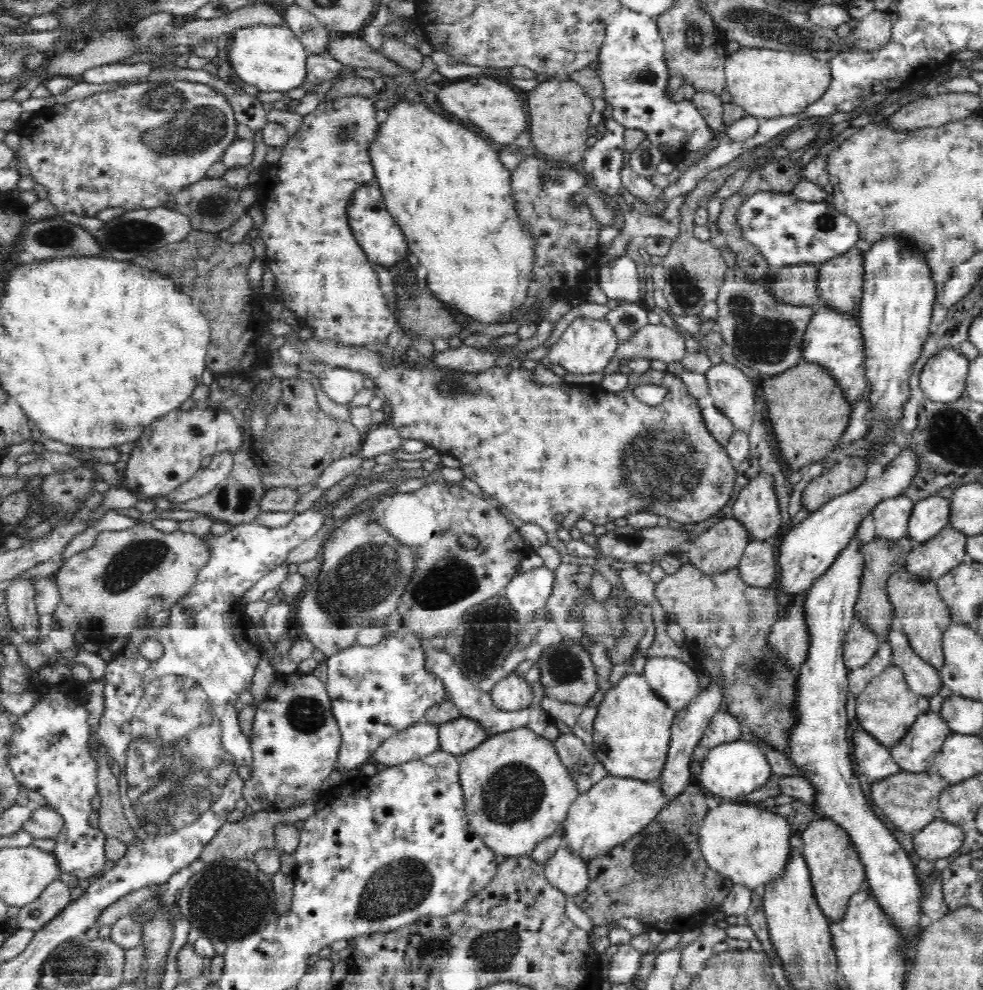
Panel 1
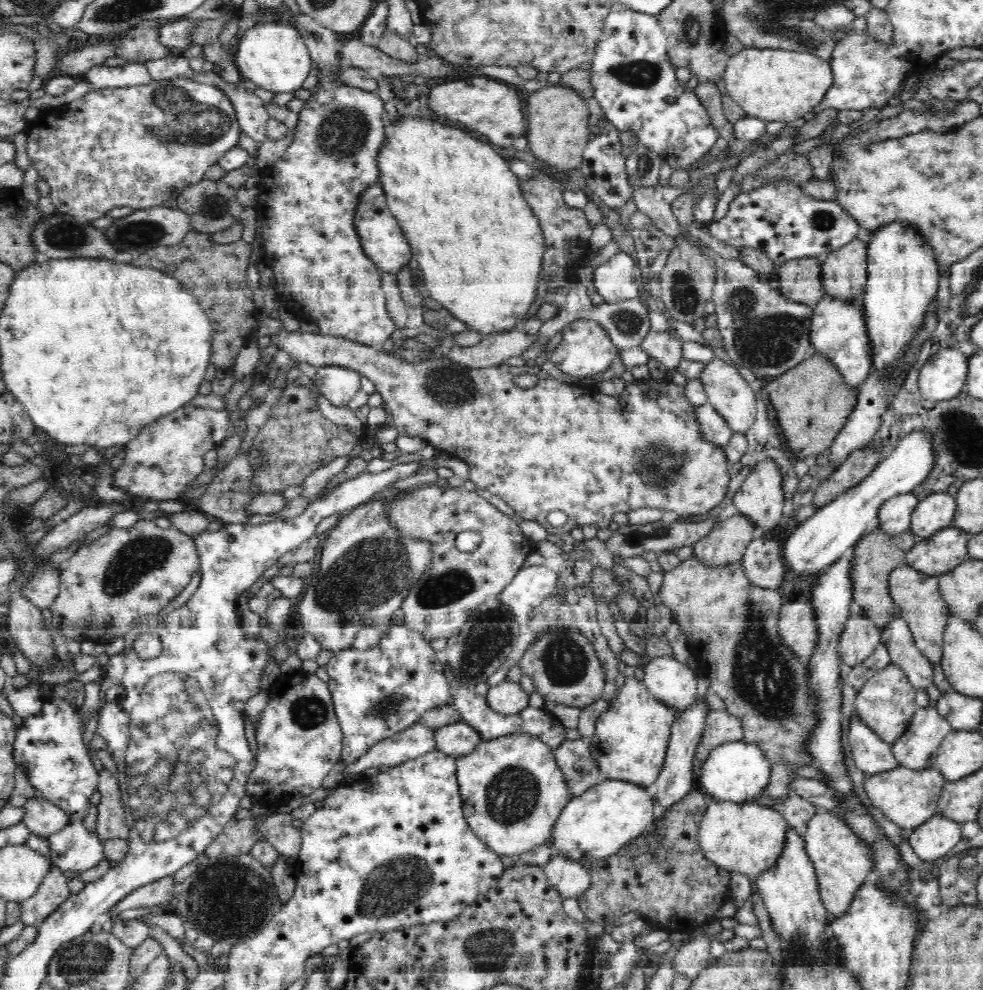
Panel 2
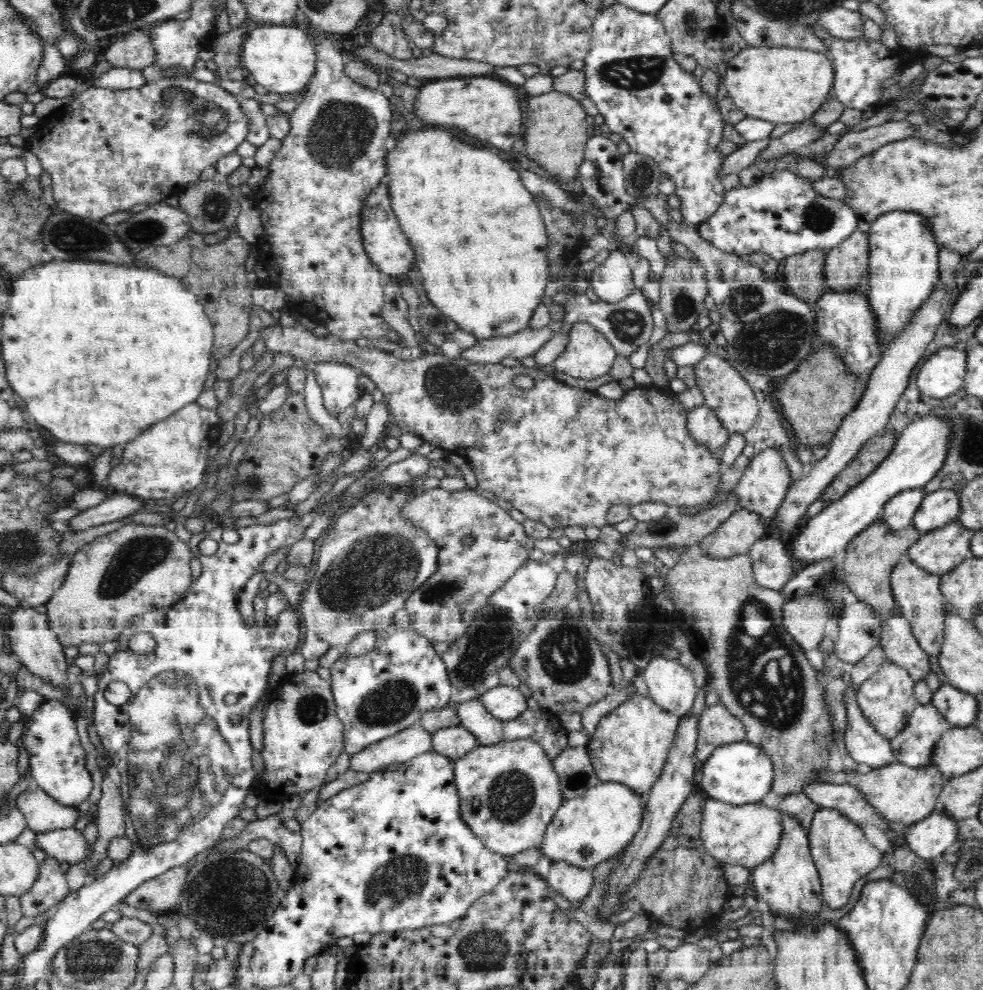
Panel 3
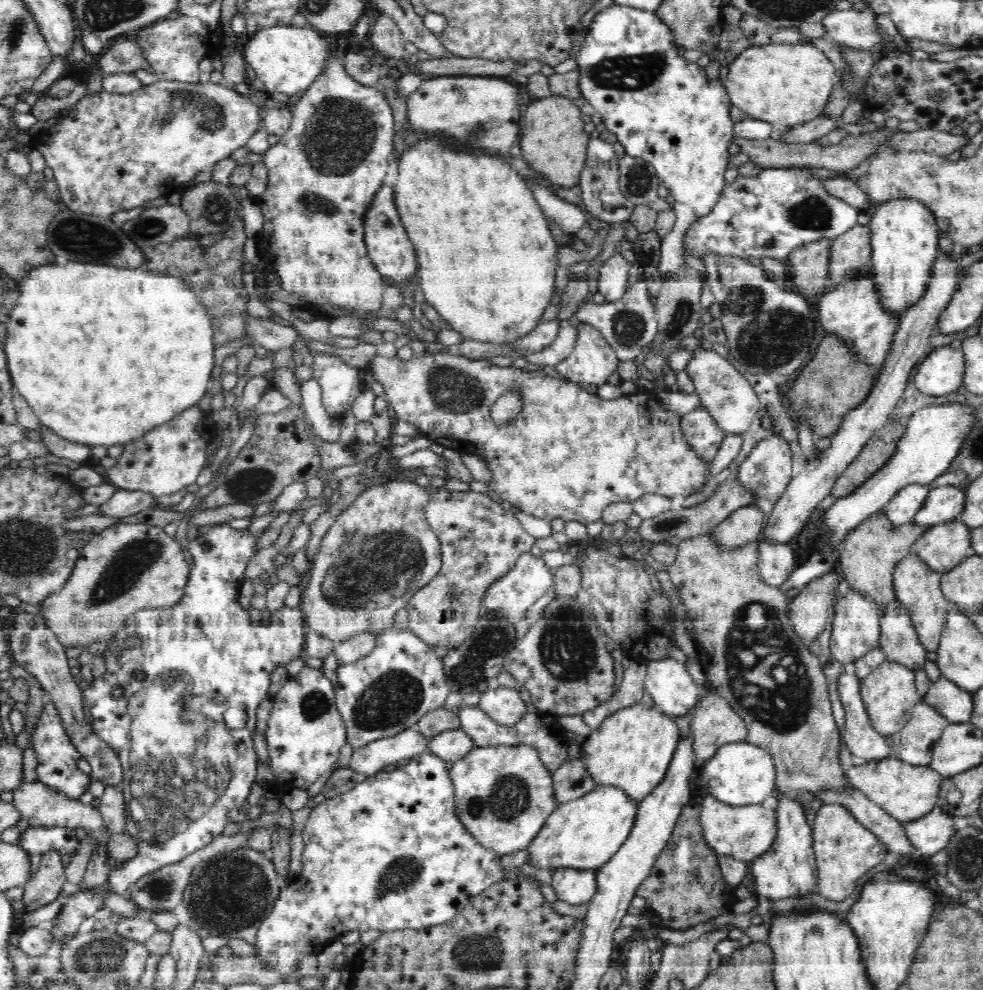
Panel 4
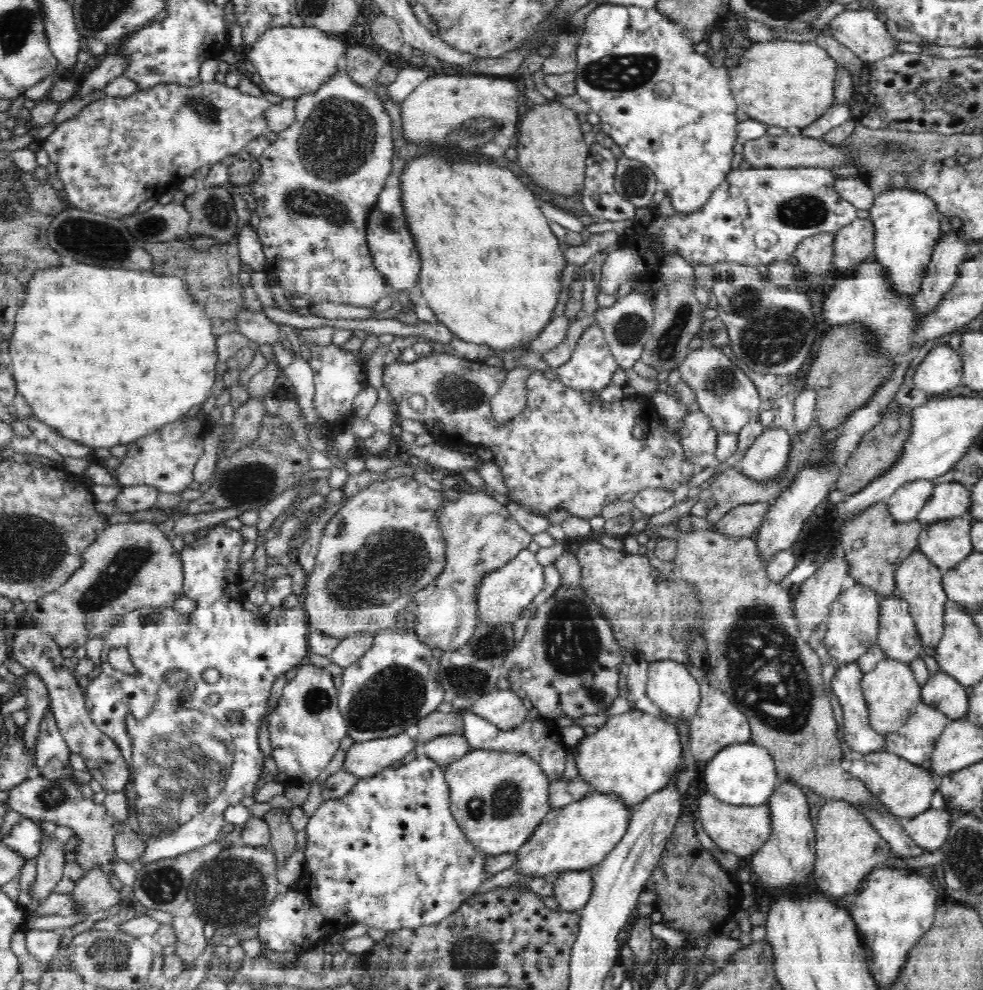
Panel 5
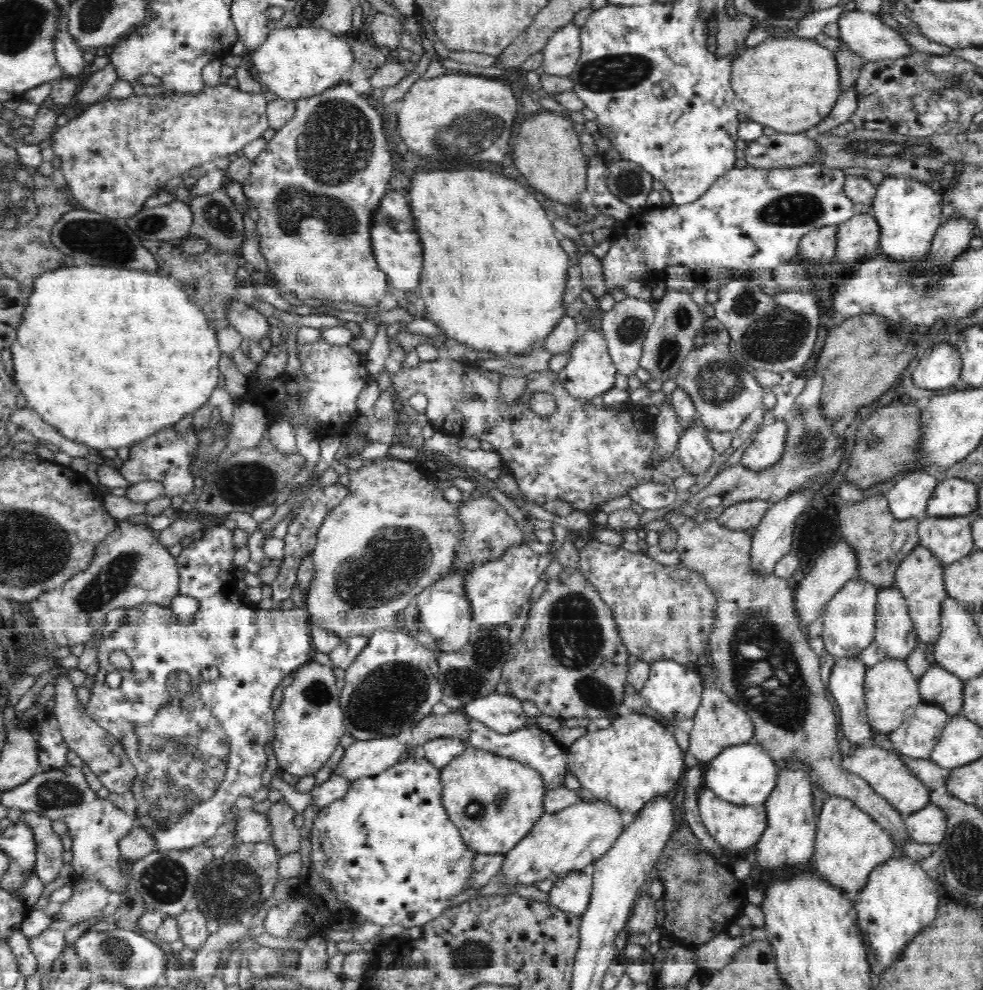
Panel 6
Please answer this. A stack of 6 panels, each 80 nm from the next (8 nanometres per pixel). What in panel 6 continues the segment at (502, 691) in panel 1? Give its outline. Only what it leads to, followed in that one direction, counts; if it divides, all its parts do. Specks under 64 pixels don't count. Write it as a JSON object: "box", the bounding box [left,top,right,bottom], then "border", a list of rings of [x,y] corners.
{"box":[461,694,527,735],"border":[[[490,694],[468,702],[461,709],[472,721],[482,723],[500,735],[527,726],[522,702],[510,694]]]}

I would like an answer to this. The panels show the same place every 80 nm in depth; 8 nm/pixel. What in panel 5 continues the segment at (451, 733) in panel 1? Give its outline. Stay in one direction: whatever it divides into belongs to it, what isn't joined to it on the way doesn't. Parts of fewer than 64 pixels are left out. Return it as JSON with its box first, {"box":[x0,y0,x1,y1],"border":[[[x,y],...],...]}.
{"box":[425,734,471,766],"border":[[[448,734],[425,742],[425,754],[440,766],[448,766],[471,749],[464,735]]]}

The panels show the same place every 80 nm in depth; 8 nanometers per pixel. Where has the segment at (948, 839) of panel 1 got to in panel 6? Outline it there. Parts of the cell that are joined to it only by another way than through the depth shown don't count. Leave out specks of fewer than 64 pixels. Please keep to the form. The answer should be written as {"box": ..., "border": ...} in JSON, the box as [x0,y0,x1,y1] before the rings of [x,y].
{"box":[904,803,946,844],"border":[[[931,803],[905,815],[904,821],[909,836],[918,843],[939,844],[946,836],[946,815],[940,807]]]}

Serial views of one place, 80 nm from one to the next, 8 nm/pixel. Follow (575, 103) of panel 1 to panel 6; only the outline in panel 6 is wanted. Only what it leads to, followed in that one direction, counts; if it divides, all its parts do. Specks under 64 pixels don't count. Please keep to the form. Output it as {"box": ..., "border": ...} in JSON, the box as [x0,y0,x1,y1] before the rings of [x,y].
{"box":[512,111,587,206],"border":[[[554,111],[536,112],[524,119],[520,124],[518,135],[512,140],[513,164],[524,177],[527,184],[534,187],[538,193],[565,206],[579,203],[580,196],[587,191],[587,162],[582,155],[582,145],[579,134],[574,129],[575,122],[570,117]]]}

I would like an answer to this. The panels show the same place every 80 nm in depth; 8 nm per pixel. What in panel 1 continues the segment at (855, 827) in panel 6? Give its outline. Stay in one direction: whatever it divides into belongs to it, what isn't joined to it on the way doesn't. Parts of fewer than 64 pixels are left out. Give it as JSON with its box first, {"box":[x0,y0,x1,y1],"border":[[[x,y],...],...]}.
{"box":[801,816,866,922],"border":[[[825,816],[810,822],[801,838],[804,843],[802,855],[811,869],[815,899],[830,922],[838,921],[845,915],[849,900],[865,882],[866,868],[860,860],[859,851],[848,833]]]}

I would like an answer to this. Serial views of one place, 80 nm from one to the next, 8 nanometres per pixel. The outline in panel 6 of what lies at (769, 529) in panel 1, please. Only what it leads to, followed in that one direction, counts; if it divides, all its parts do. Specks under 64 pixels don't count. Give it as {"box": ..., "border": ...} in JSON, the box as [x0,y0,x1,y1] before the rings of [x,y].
{"box":[740,420,788,469],"border":[[[775,420],[763,425],[754,440],[744,451],[740,464],[750,469],[764,469],[776,465],[784,452],[785,433],[788,425],[784,420]]]}

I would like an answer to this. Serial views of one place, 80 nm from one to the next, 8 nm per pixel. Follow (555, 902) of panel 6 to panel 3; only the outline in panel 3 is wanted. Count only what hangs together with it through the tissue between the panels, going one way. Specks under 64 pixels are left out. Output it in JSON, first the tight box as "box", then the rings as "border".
{"box":[544,862,595,904],"border":[[[551,862],[544,877],[552,891],[578,904],[594,890],[595,877],[591,869],[583,869],[568,863]]]}

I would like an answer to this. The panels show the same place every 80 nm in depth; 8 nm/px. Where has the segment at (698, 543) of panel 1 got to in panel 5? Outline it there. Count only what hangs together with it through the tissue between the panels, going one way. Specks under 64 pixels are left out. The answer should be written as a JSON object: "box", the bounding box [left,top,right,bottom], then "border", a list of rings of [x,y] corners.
{"box":[715,501,770,537],"border":[[[766,501],[736,506],[720,518],[715,527],[726,536],[754,537],[769,508],[770,503]]]}

